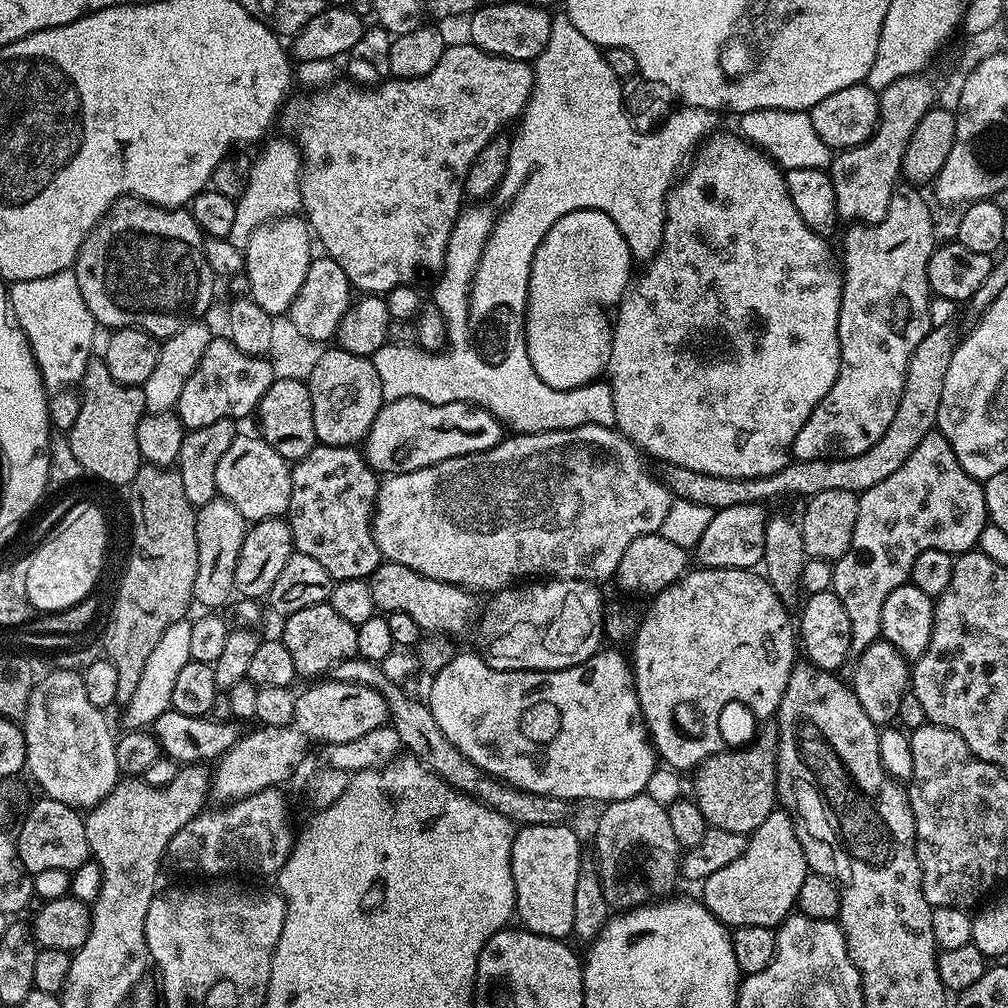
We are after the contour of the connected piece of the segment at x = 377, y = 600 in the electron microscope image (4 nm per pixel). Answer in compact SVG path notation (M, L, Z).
M381 562L367 581L377 610L384 614L410 614L424 634L443 634L456 638L471 624L473 627L478 616L477 597L469 589L459 588L450 582L438 582L438 578L426 578L426 574L418 574L418 570L410 570L410 566L398 566L398 562Z

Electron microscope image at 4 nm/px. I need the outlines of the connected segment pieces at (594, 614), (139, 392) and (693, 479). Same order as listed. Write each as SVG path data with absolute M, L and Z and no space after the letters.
M544 578L539 582L520 582L499 589L489 599L493 600L485 612L483 609L478 620L478 628L480 624L480 632L488 643L484 648L485 653L483 652L486 663L499 672L553 672L590 659L594 653L601 651L600 640L605 637L606 603L596 588L599 587L595 583L586 580Z
M94 358L86 366L78 395L78 422L74 422L66 434L75 457L89 477L97 476L108 484L131 485L134 474L138 474L142 466L136 431L138 422L146 414L143 387L118 383L110 378L103 359Z
M955 323L931 327L926 338L914 346L914 354L910 354L910 362L906 366L898 410L894 410L894 418L890 426L886 426L886 434L882 434L870 450L857 456L838 456L831 460L796 460L788 463L781 472L766 474L762 478L718 478L714 474L686 470L686 466L664 464L658 472L659 479L663 480L675 499L689 500L715 510L726 510L726 506L767 505L768 500L778 499L783 492L793 492L796 496L807 498L822 494L822 490L850 490L859 494L870 490L870 486L878 486L878 482L890 478L890 474L894 474L894 470L898 470L898 466L914 454L918 442L922 442L922 438L936 428L938 406L942 402L942 382L958 343L956 327Z

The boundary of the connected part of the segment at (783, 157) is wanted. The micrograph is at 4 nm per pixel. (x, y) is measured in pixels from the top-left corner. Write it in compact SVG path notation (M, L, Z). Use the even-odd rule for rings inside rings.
M754 110L741 113L740 134L746 141L767 153L772 160L788 171L790 169L827 169L832 162L833 149L815 133L809 111Z

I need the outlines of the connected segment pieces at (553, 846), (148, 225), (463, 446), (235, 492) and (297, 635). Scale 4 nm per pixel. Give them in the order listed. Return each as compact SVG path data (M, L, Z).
M567 823L550 826L523 826L517 831L510 850L510 866L516 887L519 923L534 934L564 940L574 926L574 889L578 887L580 840Z
M122 196L115 200L108 213L82 242L74 265L78 290L82 290L82 298L86 298L86 306L97 325L104 327L105 324L108 330L141 328L157 338L167 338L181 332L185 324L193 319L192 307L199 292L202 307L208 308L212 304L212 291L217 281L210 266L204 262L205 239L191 211L159 208L138 196Z
M418 397L398 398L384 403L378 410L378 418L370 426L367 436L362 441L362 455L377 474L396 472L413 472L426 466L434 466L438 462L446 462L446 458L458 458L466 454L478 454L490 450L505 439L506 428L490 410L482 406L467 404L465 401L448 402L446 405L432 405Z
M237 434L226 454L218 461L218 470L214 473L217 493L230 501L234 510L242 514L249 522L257 520L275 520L283 517L290 506L292 489L292 469L289 461L278 454L259 435L244 436Z
M327 602L306 606L306 610L298 610L285 616L282 624L282 639L286 650L290 650L290 658L294 658L297 677L323 677L331 673L332 667L338 662L351 660L357 655L356 625L346 622L346 618L340 617Z

